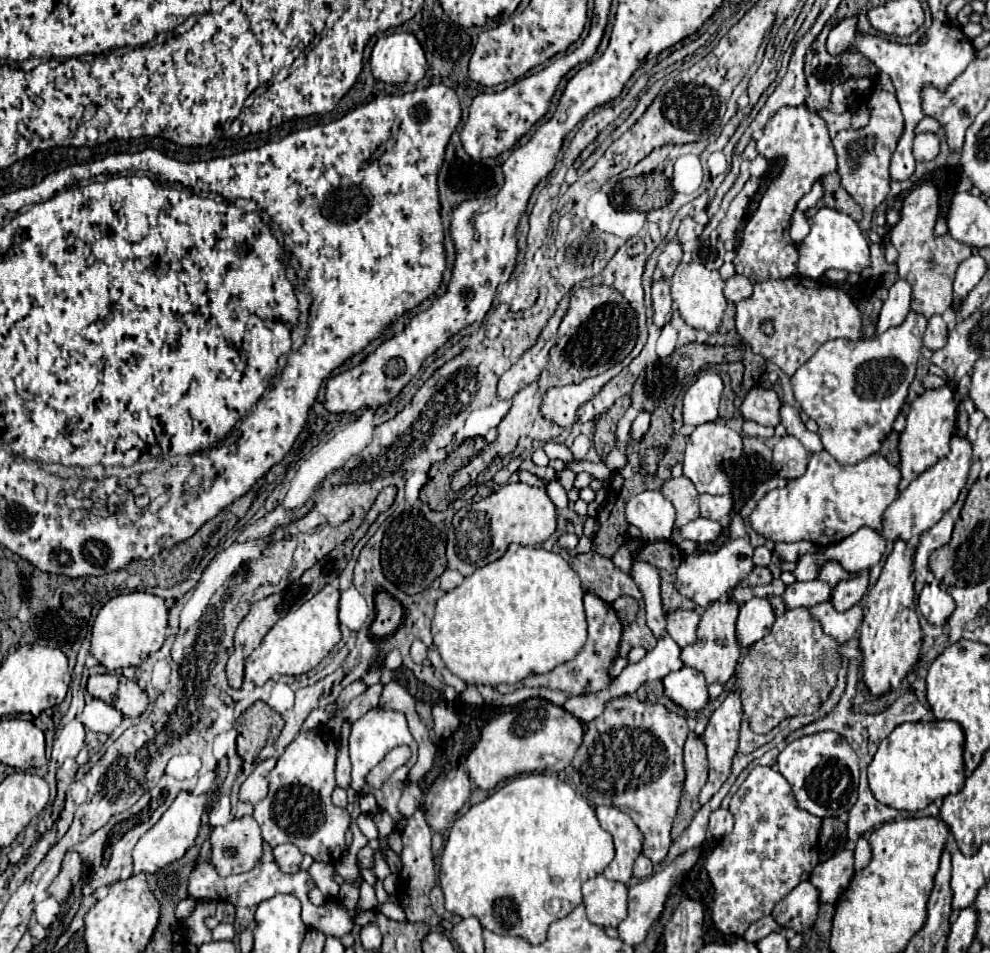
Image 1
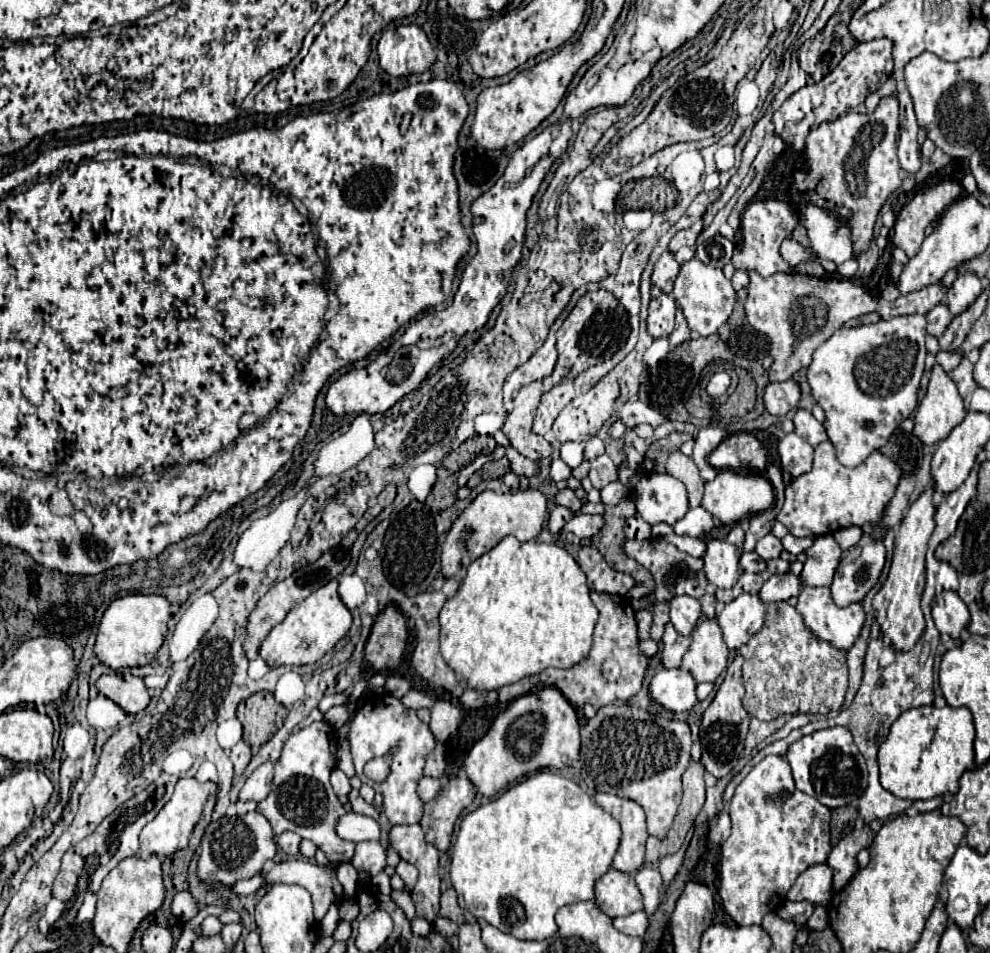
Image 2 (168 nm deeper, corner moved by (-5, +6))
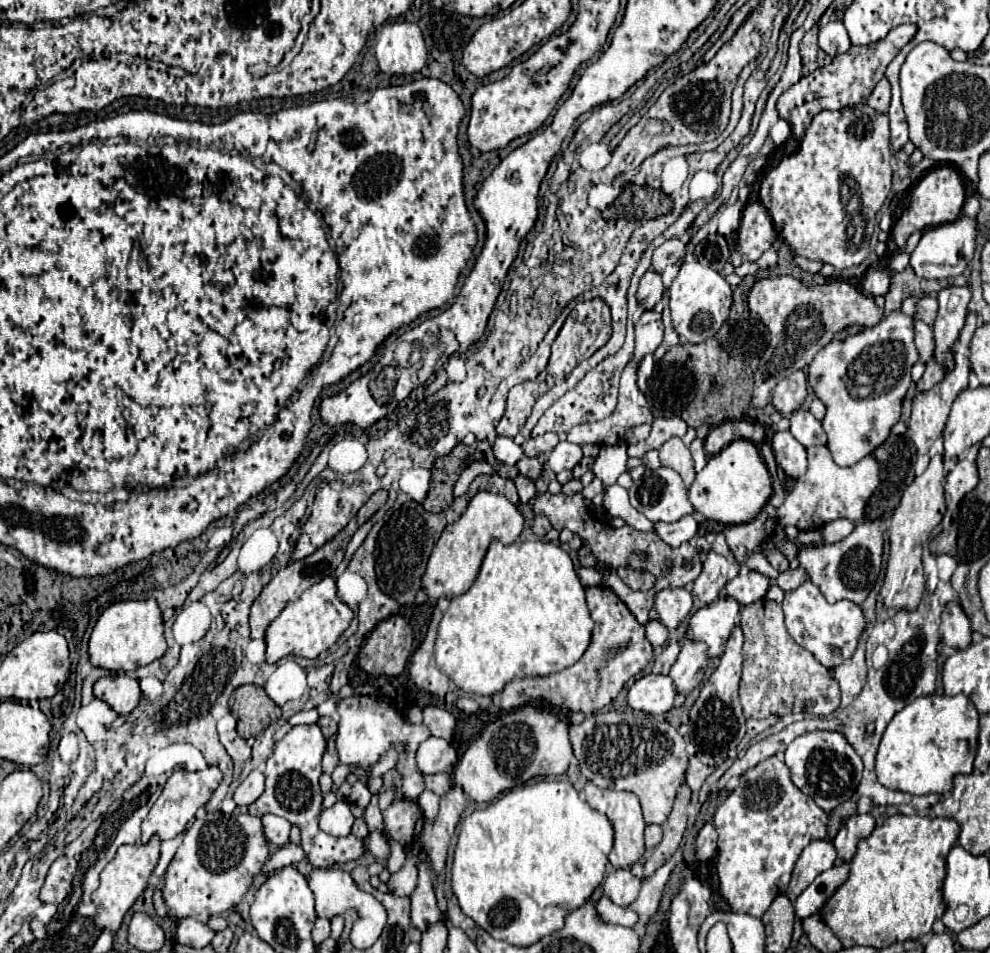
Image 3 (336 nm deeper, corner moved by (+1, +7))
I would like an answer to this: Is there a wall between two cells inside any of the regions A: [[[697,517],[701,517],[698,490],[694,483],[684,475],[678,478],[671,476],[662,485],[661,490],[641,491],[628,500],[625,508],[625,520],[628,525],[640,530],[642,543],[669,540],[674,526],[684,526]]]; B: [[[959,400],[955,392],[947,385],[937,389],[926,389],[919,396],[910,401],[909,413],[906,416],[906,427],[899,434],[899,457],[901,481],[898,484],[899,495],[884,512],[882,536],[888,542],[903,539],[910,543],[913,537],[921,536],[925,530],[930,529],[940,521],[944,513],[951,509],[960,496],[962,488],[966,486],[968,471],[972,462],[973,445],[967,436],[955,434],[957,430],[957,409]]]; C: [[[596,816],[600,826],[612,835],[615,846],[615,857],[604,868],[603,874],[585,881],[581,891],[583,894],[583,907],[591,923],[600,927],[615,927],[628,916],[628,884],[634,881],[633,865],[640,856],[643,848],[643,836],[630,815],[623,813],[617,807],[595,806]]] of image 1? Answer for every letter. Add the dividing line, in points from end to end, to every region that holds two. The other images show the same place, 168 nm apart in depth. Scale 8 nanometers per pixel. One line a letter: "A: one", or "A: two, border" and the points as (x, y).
A: two, border (661, 490), (674, 508), (675, 525)
B: two, border (954, 433), (950, 439), (947, 453), (921, 472), (899, 492)
C: two, border (602, 874), (607, 878), (618, 880), (627, 885)

